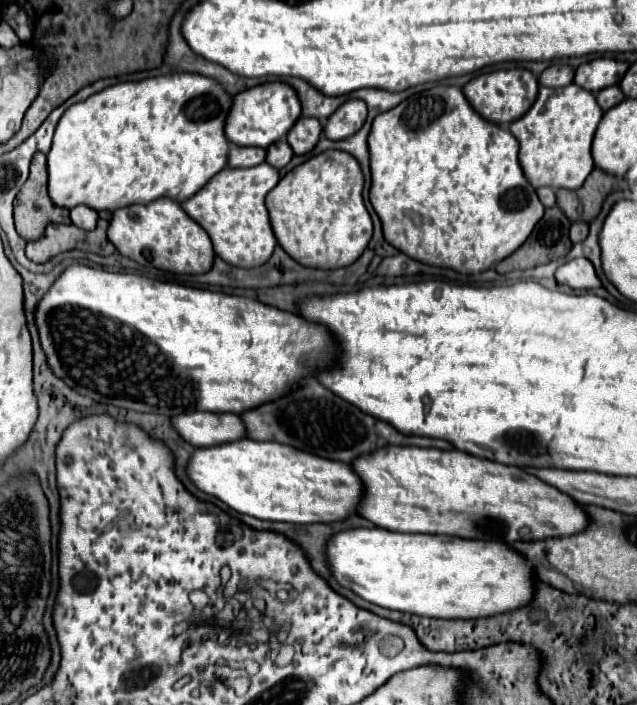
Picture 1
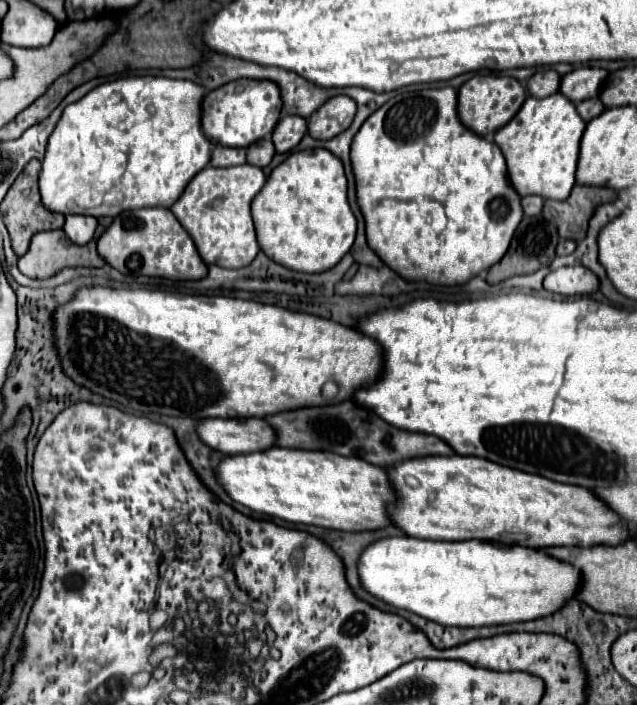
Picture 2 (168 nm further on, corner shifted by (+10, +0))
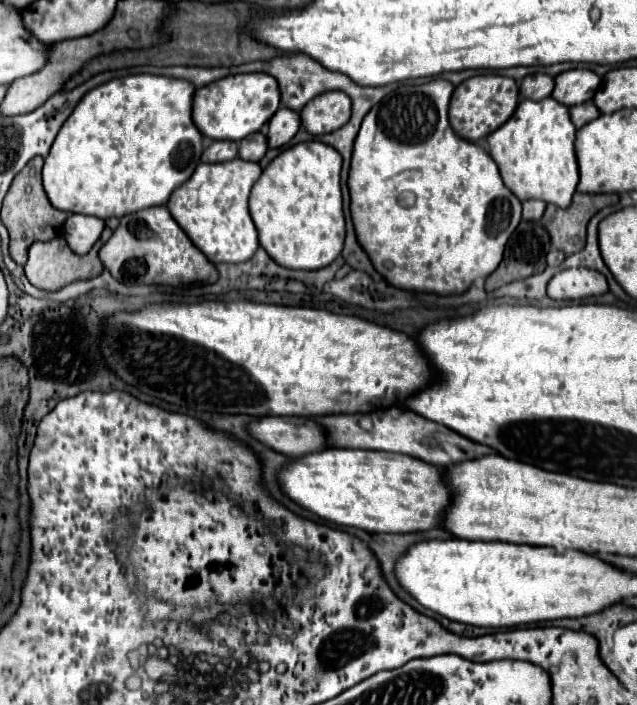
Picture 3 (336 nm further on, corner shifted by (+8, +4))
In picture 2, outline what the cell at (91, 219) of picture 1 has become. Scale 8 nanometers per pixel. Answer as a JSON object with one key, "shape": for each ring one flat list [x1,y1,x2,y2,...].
{"shape":[[65,216,65,234,75,244,87,244,97,228,97,218,93,216]]}

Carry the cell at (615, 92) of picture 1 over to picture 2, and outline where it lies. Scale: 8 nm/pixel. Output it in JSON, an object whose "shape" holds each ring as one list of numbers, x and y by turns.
{"shape":[[589,98,589,100,583,100,583,102,577,104,577,112,579,112,579,116,581,116,585,122,593,120,593,118,599,116,603,110,605,110,605,106,601,104,599,98]]}

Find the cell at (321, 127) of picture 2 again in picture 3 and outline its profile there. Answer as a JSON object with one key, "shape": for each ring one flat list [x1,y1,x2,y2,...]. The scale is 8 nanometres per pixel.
{"shape":[[325,92,309,100,301,110,301,124,319,136,333,132,351,118,351,98,345,92]]}

